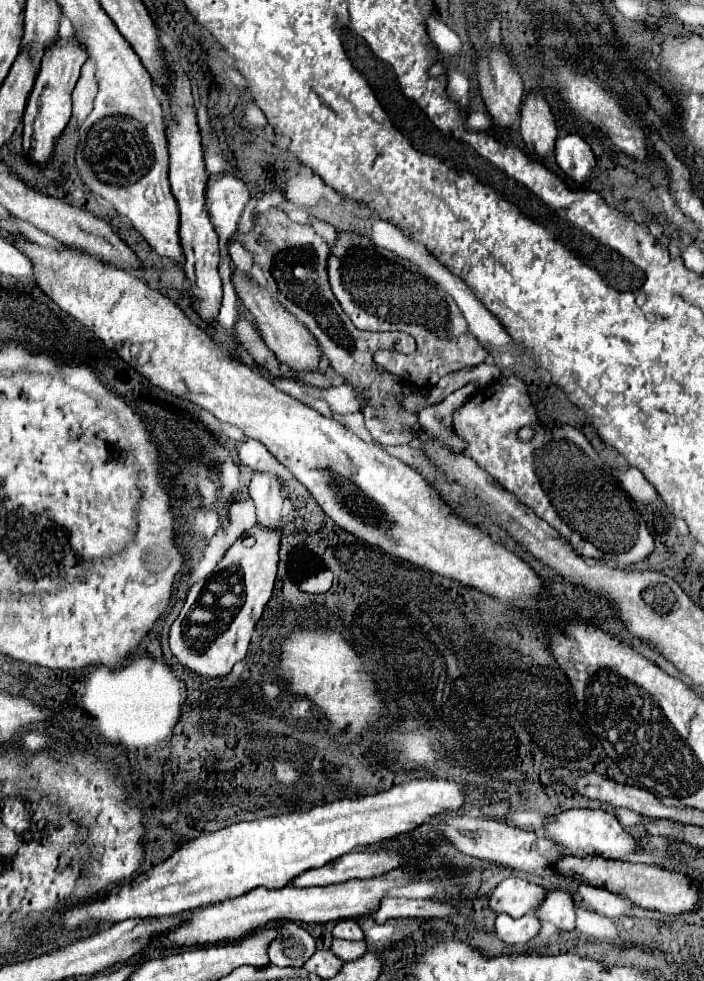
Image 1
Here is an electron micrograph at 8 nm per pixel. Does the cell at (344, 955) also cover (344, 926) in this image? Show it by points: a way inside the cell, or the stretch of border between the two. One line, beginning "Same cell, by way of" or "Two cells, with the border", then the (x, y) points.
Two cells, with the border (334, 938), (346, 939), (349, 941), (364, 940)

